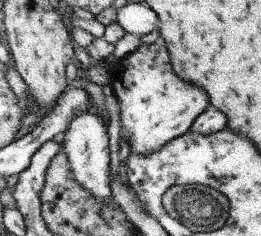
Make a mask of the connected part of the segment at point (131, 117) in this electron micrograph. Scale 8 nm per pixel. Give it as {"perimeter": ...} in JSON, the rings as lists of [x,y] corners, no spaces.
{"perimeter":[[[162,41],[153,44],[141,43],[141,46],[120,58],[111,66],[109,83],[120,106],[121,136],[131,146],[132,153],[146,155],[158,151],[171,139],[185,134],[192,127],[199,114],[209,108],[210,98],[204,88],[180,79],[173,70],[169,51]]]}

